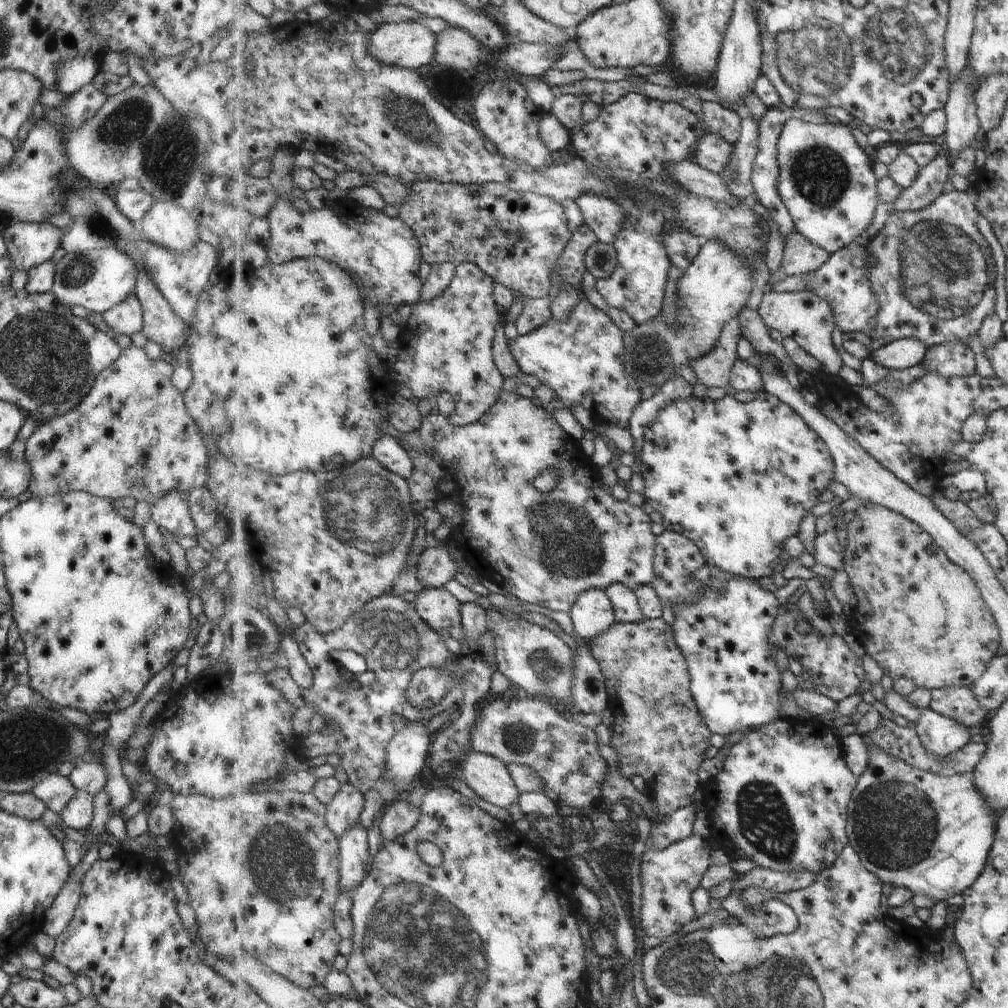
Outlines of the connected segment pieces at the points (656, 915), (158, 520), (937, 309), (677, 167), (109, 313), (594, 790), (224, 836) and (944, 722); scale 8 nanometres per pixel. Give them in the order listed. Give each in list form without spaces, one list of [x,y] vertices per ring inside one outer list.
[[[697,834],[673,842],[665,850],[644,849],[640,863],[642,885],[641,925],[645,934],[656,938],[669,938],[685,924],[693,923],[700,916],[693,904],[693,892],[701,886],[705,872],[712,866],[713,846]]]
[[[167,492],[163,498],[150,506],[153,523],[160,531],[167,531],[179,537],[196,536],[196,529],[187,510],[186,498],[189,492]]]
[[[965,191],[944,193],[923,210],[901,211],[890,215],[883,228],[870,240],[871,286],[881,306],[875,332],[866,335],[872,342],[880,338],[886,338],[889,343],[915,338],[921,340],[928,349],[943,344],[961,343],[969,346],[969,336],[978,335],[987,316],[995,314],[997,292],[992,282],[995,264],[991,246],[977,226],[979,210],[973,201]]]
[[[683,160],[677,164],[665,164],[665,170],[675,178],[677,184],[681,184],[685,191],[689,191],[699,197],[706,197],[717,202],[741,202],[743,198],[737,198],[737,194],[731,194],[729,184],[721,178],[721,174],[715,174],[699,166],[692,160]]]
[[[133,292],[125,296],[123,302],[111,306],[101,314],[112,333],[131,336],[133,332],[141,331],[141,308]]]
[[[531,696],[522,700],[496,698],[481,710],[472,731],[472,749],[491,754],[505,765],[533,768],[545,786],[544,793],[557,806],[587,808],[592,799],[602,797],[609,766],[599,750],[597,734],[557,712],[549,698]]]
[[[273,791],[255,792],[245,796],[231,794],[225,798],[209,798],[205,794],[173,794],[168,806],[173,818],[172,828],[167,837],[173,848],[168,855],[177,862],[176,878],[187,891],[187,905],[194,911],[197,926],[195,939],[199,939],[203,944],[203,950],[223,960],[237,958],[237,955],[243,955],[245,958],[246,954],[251,954],[270,970],[297,984],[299,988],[312,991],[315,986],[323,986],[327,974],[335,969],[336,959],[340,957],[339,942],[342,940],[335,928],[335,912],[333,912],[340,890],[340,842],[328,826],[326,805],[313,792]]]
[[[924,709],[921,720],[916,725],[917,734],[920,735],[923,746],[937,756],[947,756],[961,750],[971,743],[971,730],[943,714],[932,709]]]

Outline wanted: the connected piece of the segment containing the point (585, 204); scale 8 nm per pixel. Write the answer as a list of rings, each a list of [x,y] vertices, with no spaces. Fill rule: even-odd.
[[[585,192],[575,200],[583,212],[585,225],[596,232],[600,242],[615,244],[615,238],[625,226],[625,212],[621,206],[607,196]]]

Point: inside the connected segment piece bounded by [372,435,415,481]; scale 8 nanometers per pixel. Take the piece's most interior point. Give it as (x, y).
(389, 451)

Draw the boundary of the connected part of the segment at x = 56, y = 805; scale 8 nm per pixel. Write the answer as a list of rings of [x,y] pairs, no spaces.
[[[50,773],[41,782],[31,786],[31,792],[38,800],[41,800],[46,809],[59,813],[61,806],[67,804],[67,800],[73,796],[75,788],[68,782],[68,778],[63,778],[57,773]]]

